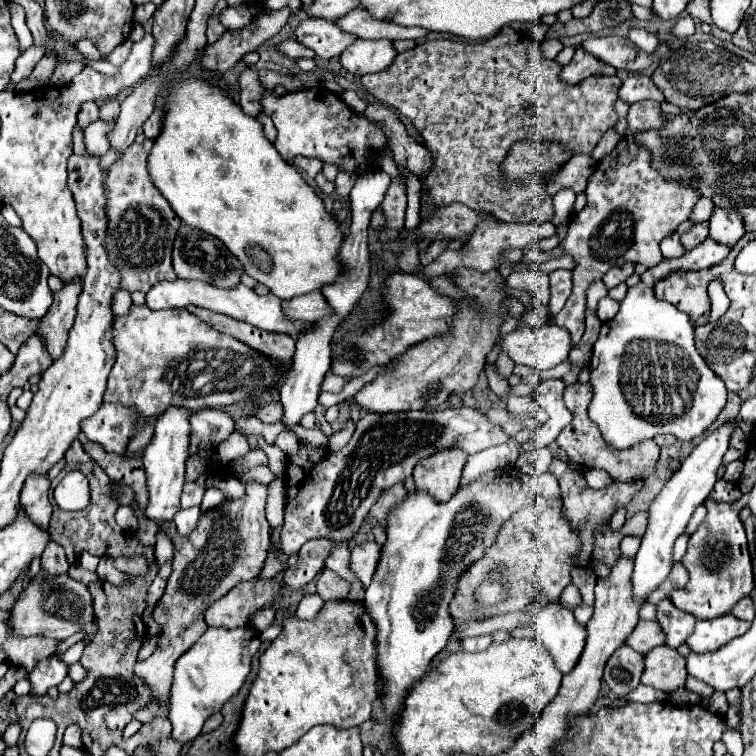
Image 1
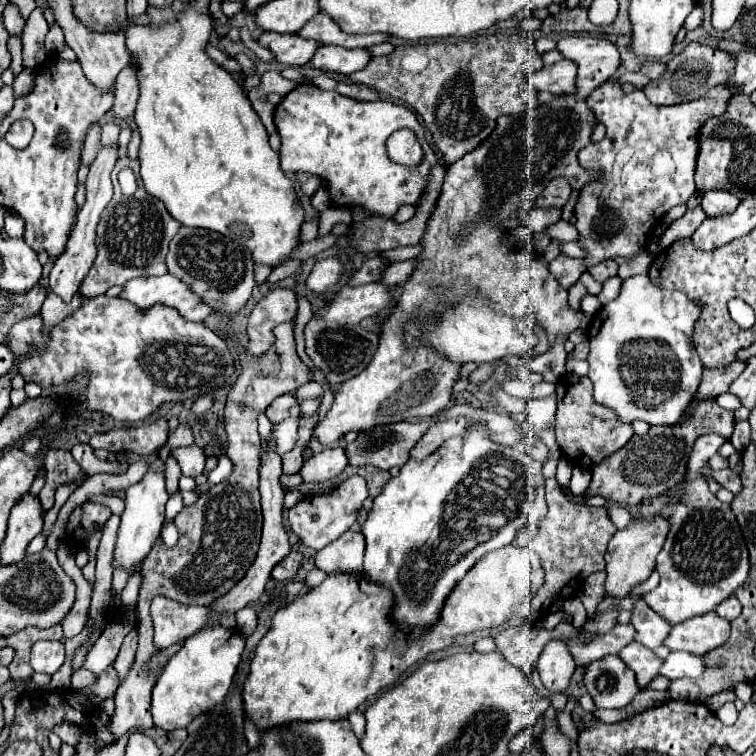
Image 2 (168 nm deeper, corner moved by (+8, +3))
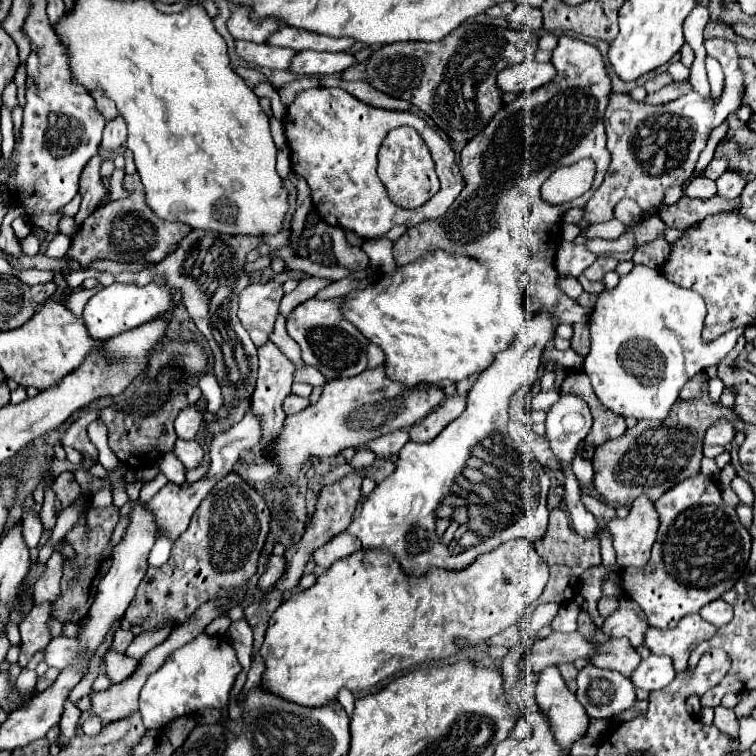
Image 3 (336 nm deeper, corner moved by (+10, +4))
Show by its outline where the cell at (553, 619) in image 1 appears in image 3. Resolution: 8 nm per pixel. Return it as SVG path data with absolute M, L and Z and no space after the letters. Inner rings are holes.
M547 666L539 672L535 700L541 712L549 716L555 738L563 748L571 748L575 740L585 736L589 716L575 694L567 688L557 666Z

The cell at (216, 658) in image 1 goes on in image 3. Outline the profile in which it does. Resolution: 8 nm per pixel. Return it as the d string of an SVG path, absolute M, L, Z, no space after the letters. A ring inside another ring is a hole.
M209 634L197 636L195 640L173 652L173 656L169 656L169 660L165 660L165 664L147 678L139 700L139 712L145 726L163 728L171 720L193 714L207 706L225 708L229 690L239 672L241 664L237 662L235 650L227 638Z

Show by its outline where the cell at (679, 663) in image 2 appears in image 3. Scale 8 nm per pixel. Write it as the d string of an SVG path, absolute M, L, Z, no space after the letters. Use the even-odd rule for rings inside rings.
M649 656L645 658L637 672L633 672L631 682L637 688L643 690L661 690L665 686L669 686L675 680L675 668L673 668L673 660L669 656Z

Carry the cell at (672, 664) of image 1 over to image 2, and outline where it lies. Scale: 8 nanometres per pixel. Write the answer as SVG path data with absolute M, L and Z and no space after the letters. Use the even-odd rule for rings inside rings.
M631 641L621 653L619 659L625 661L625 665L635 671L637 677L637 685L641 689L647 687L647 683L657 675L657 669L663 665L663 661L647 647L639 645L637 641Z

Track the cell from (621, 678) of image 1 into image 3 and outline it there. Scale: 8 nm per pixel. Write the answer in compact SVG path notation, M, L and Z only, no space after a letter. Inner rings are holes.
M587 664L577 676L577 700L589 718L613 718L635 702L635 686L621 672Z

